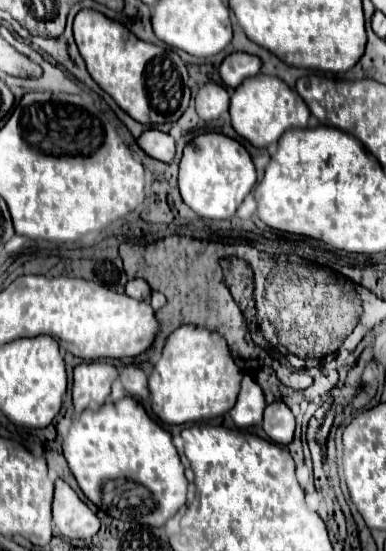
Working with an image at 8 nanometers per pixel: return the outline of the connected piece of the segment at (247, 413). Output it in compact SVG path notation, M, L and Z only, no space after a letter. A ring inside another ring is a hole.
M244 375L238 401L232 407L232 411L230 411L232 421L238 427L260 425L262 423L264 407L266 407L266 403L264 403L264 393L262 393L260 385L250 375Z

